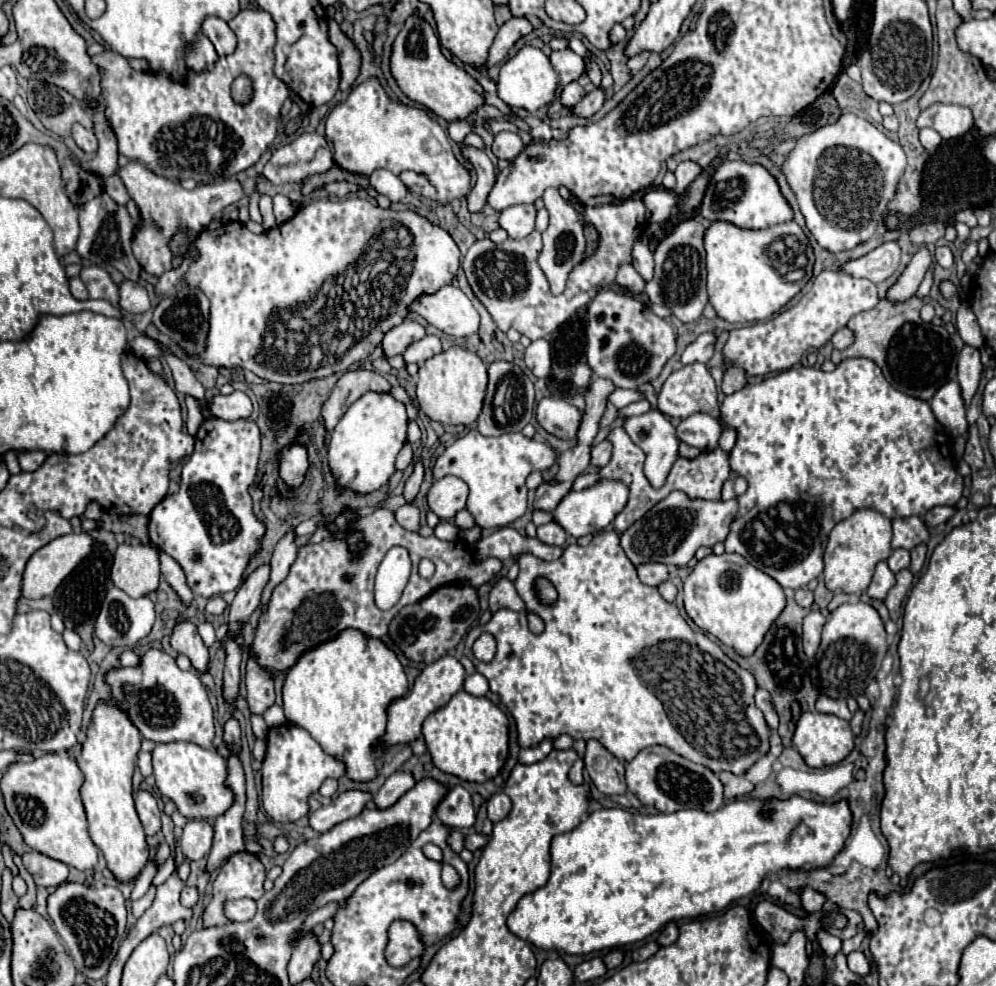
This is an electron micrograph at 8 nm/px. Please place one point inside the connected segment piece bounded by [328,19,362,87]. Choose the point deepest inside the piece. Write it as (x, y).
(350, 58)

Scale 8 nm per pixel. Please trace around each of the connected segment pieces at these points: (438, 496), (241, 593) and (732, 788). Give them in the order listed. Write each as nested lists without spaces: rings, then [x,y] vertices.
[[[446,475],[432,483],[426,501],[440,519],[454,519],[454,515],[466,507],[466,497],[468,485],[454,475]]]
[[[260,565],[242,581],[242,585],[236,591],[234,603],[230,605],[230,625],[228,625],[230,633],[238,635],[242,625],[252,615],[252,611],[260,605],[262,591],[268,579],[270,579],[270,565]]]
[[[722,771],[720,775],[720,781],[724,783],[724,797],[726,799],[736,799],[736,797],[744,797],[748,795],[754,785],[746,779],[746,777],[738,777],[734,773],[728,773],[728,771]]]

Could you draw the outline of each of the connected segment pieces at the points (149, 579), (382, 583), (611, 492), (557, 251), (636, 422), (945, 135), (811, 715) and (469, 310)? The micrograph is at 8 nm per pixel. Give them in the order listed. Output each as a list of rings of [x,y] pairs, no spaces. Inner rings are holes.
[[[120,545],[112,563],[112,582],[130,597],[144,597],[158,589],[160,561],[150,545]]]
[[[396,549],[388,551],[384,561],[378,567],[376,573],[376,585],[374,585],[374,601],[380,609],[392,609],[410,577],[410,557],[408,551]]]
[[[600,479],[588,489],[570,491],[554,509],[554,521],[558,521],[572,537],[582,537],[588,533],[596,535],[614,521],[614,517],[626,507],[626,501],[628,501],[628,487],[622,481]]]
[[[546,189],[544,197],[544,207],[550,215],[550,225],[548,229],[542,233],[542,239],[544,239],[544,249],[540,253],[540,269],[544,271],[548,283],[550,283],[550,289],[554,295],[560,295],[566,287],[566,279],[568,279],[568,273],[572,271],[572,267],[582,261],[582,255],[584,255],[584,249],[586,249],[586,239],[584,239],[584,227],[580,225],[578,221],[578,211],[566,203],[560,193],[556,189]]]
[[[648,411],[638,417],[628,417],[624,423],[630,439],[646,453],[644,475],[654,489],[666,483],[666,477],[680,457],[676,427],[660,411]]]
[[[936,103],[920,113],[918,127],[932,127],[940,133],[942,139],[954,139],[974,127],[974,117],[968,107]]]
[[[806,711],[800,715],[792,741],[794,741],[794,747],[802,753],[804,761],[810,767],[818,767],[818,769],[838,765],[854,747],[854,735],[850,731],[850,723],[836,715],[826,715],[818,711]]]
[[[446,285],[434,295],[420,297],[410,309],[452,337],[470,337],[480,327],[480,315],[472,301],[454,285]]]

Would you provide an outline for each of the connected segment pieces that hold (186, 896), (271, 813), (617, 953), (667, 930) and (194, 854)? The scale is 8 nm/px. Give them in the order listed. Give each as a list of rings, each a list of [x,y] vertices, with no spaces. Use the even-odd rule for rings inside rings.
[[[184,887],[182,895],[180,895],[180,903],[184,907],[194,907],[198,901],[198,889],[196,887]]]
[[[282,725],[268,731],[268,751],[262,763],[262,807],[272,821],[290,823],[308,815],[308,795],[316,793],[326,777],[342,777],[342,763],[326,755],[322,747],[296,725]]]
[[[614,949],[614,951],[606,953],[606,955],[602,957],[602,961],[604,961],[604,965],[606,965],[608,969],[616,969],[616,967],[620,967],[622,961],[624,961],[624,951]]]
[[[668,923],[656,941],[660,947],[666,947],[666,945],[672,945],[676,939],[678,939],[678,927],[674,923]]]
[[[204,819],[188,821],[184,825],[184,833],[180,837],[182,855],[190,861],[198,861],[198,859],[206,857],[206,853],[210,853],[212,835],[214,835],[214,831],[208,821],[204,821]]]

